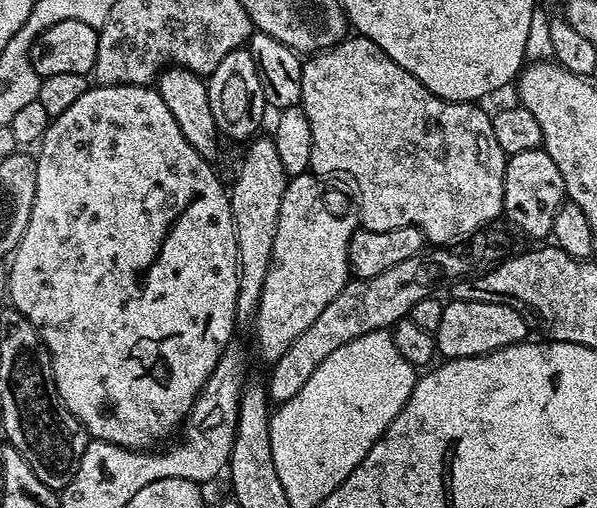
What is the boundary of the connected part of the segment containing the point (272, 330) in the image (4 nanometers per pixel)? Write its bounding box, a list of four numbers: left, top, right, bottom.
[254,173,358,361]

